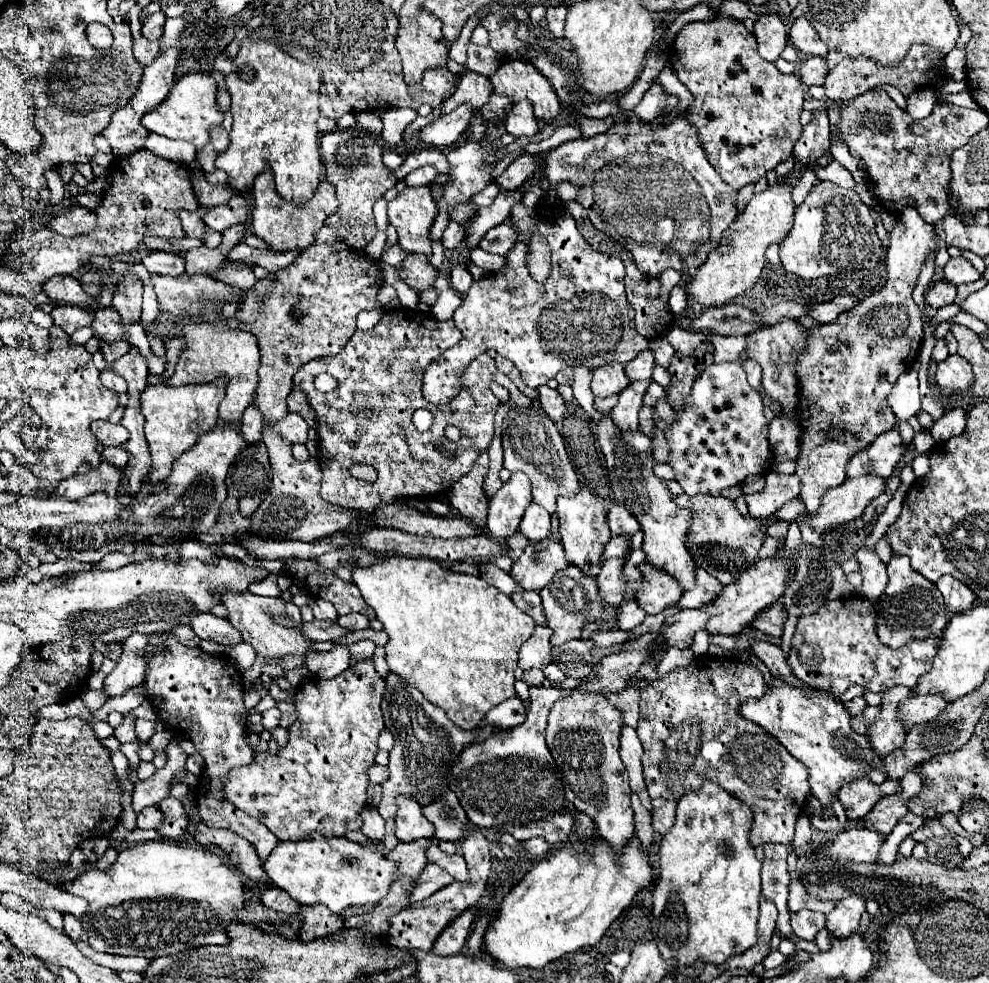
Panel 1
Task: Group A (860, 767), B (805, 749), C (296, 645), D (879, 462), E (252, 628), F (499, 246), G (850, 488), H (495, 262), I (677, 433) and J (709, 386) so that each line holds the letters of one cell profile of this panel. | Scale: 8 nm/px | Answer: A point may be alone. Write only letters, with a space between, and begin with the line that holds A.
A B
C E
D
F
G
H
I J

